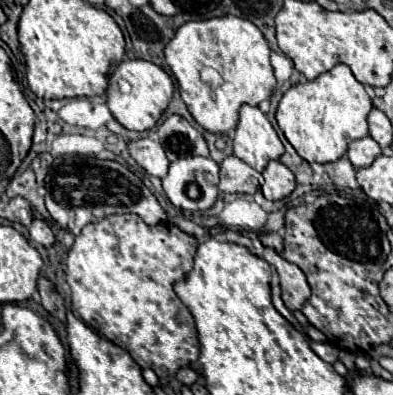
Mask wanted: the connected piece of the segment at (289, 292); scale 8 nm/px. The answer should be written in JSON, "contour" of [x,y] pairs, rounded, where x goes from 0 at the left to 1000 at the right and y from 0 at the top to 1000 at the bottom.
{"contour":[[[674,630],[669,656],[700,676],[705,696],[710,696],[710,722],[715,722],[715,757],[725,767],[725,777],[735,787],[766,782],[771,767],[786,757],[791,732],[781,722],[781,706],[771,696],[771,686],[751,671],[725,661],[710,641],[700,641],[695,630]]]}

